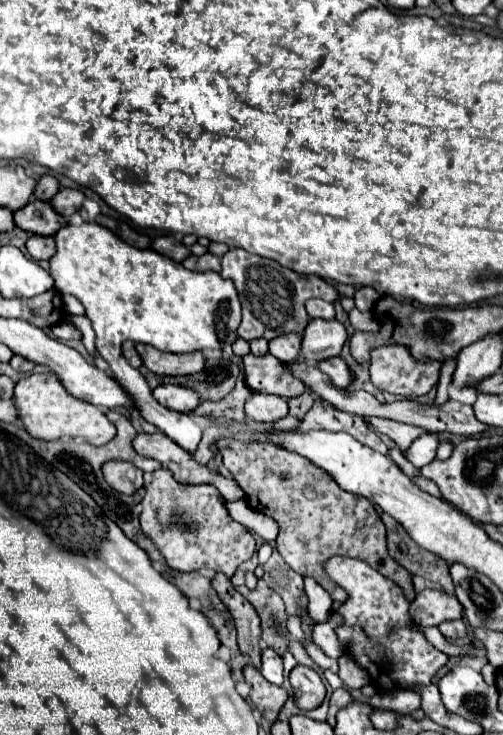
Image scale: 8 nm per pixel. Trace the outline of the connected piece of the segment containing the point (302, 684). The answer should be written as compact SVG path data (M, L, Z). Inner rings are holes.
M295 666L289 674L289 682L293 686L295 704L301 710L313 710L325 700L325 686L315 670L307 666Z

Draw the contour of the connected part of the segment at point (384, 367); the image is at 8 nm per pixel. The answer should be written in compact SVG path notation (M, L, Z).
M387 344L371 350L371 382L379 390L399 394L405 398L419 398L429 394L429 390L439 380L441 362L437 360L417 360L405 344Z

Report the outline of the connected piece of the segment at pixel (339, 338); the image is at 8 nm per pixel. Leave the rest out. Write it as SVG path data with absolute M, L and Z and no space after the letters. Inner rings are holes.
M311 320L303 334L301 352L307 364L317 364L339 356L347 342L347 330L337 320Z

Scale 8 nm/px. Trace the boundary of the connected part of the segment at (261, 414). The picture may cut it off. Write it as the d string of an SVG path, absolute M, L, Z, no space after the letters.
M255 392L245 402L245 414L249 420L271 424L271 422L277 422L287 416L287 400L273 396L273 394Z

